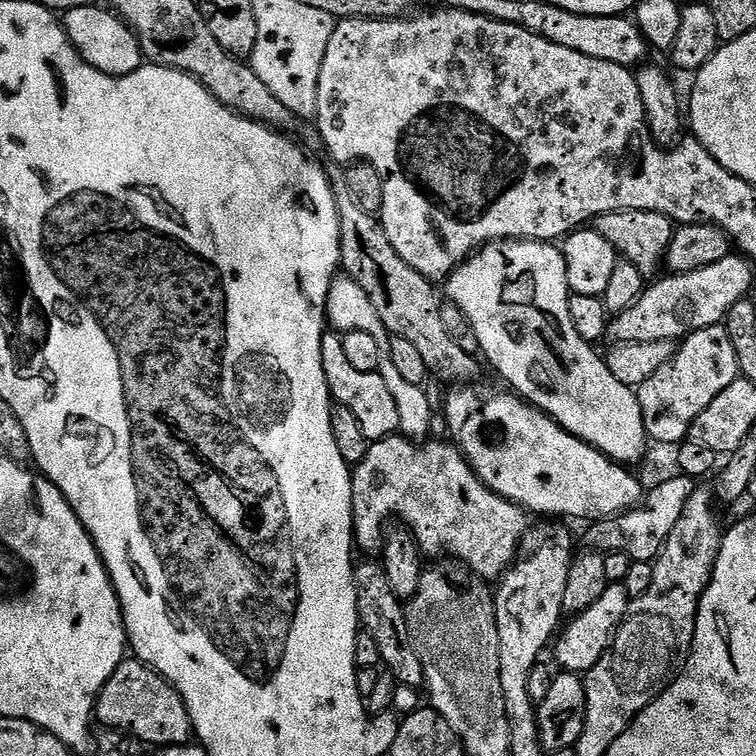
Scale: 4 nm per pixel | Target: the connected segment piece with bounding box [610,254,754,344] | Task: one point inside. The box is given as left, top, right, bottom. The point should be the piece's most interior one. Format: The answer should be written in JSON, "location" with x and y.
{"location":[685,302]}

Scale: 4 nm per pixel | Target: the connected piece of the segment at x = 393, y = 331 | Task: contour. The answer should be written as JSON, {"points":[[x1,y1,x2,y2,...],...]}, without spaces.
{"points":[[332,166,327,169,328,178,332,181,332,193,336,195,336,209,340,215,340,262,347,279,358,282,362,290,366,290,366,298,378,310,378,318,386,326,392,336,407,338,421,352,426,361,429,373,440,380,449,380,449,385,464,386,475,381,480,372,481,361,476,356,466,354,450,334,446,334,446,326,442,322,442,296,436,293,437,285,428,280,414,266,406,266,402,258,398,258,398,250,390,246,390,238,386,238,386,230,373,213,362,210,362,206,348,189,344,177,345,169]]}

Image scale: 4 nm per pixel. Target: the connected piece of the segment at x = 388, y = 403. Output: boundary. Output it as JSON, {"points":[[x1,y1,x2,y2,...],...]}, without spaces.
{"points":[[325,335,322,342,322,370,326,374,328,391,332,393,333,401,354,413,368,441,385,440,399,429,398,406,394,403,394,394,390,394,390,386,386,386,383,375,380,372,354,370,354,366,346,362,346,354,342,354,342,339,339,335]]}

